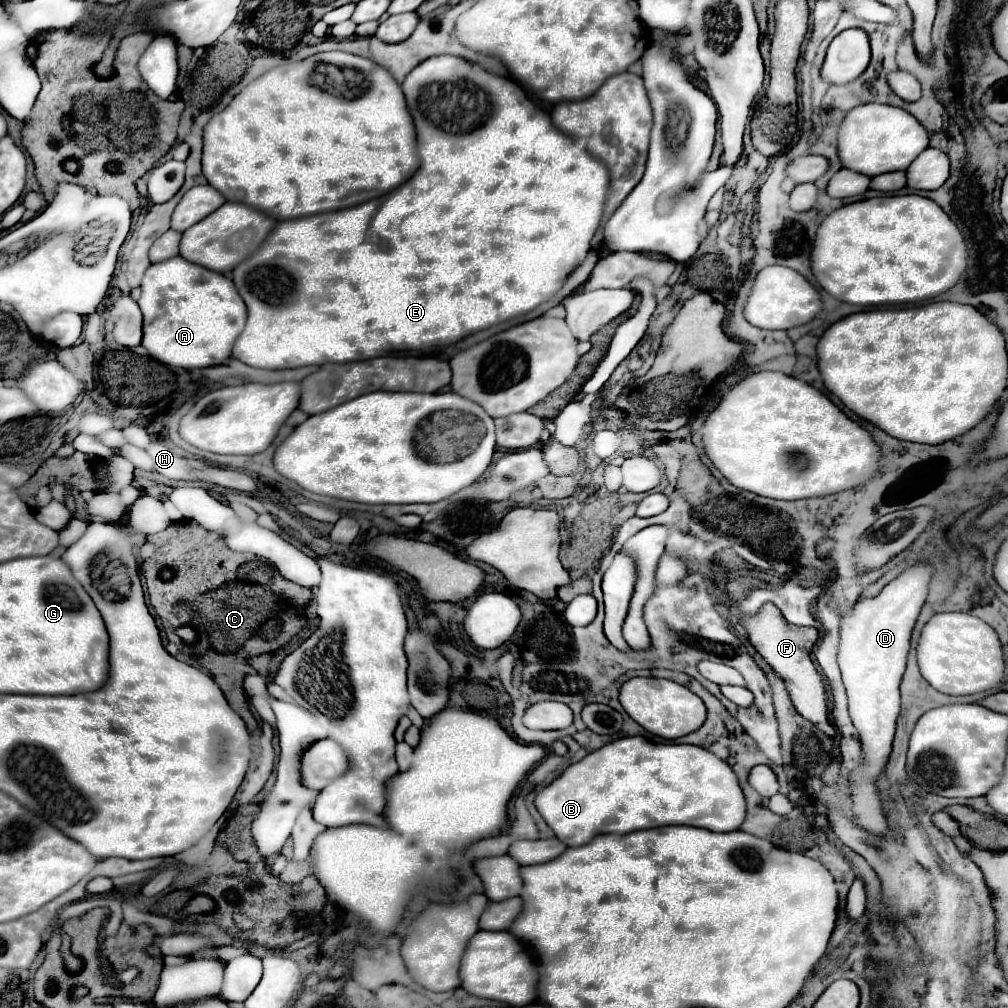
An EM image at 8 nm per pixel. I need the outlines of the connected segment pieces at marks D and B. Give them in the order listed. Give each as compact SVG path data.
M915 563L905 569L893 583L885 585L877 597L859 597L841 617L839 625L839 653L843 685L849 699L849 715L859 733L861 763L849 773L849 797L855 823L875 837L885 837L887 817L879 797L877 779L881 777L891 755L895 735L895 721L899 717L899 683L905 673L909 639L913 625L925 605L931 581L931 565Z
M621 737L569 765L537 797L535 807L557 839L567 847L589 843L599 833L631 833L663 825L691 825L709 831L737 831L745 819L745 801L731 767L697 745L653 743L645 737Z

